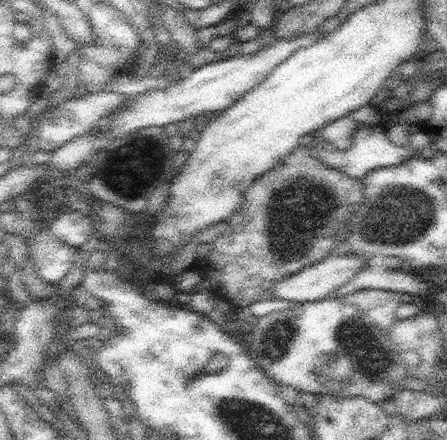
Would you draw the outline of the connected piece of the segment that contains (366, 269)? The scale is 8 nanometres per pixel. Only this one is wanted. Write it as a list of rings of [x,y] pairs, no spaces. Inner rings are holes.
[[[386,262],[383,265],[365,265],[335,293],[339,297],[349,298],[351,293],[361,289],[386,289],[386,291],[397,291],[401,294],[410,293],[413,296],[426,295],[430,293],[429,279],[420,279],[418,275],[412,275],[410,271],[398,271],[388,267]]]

